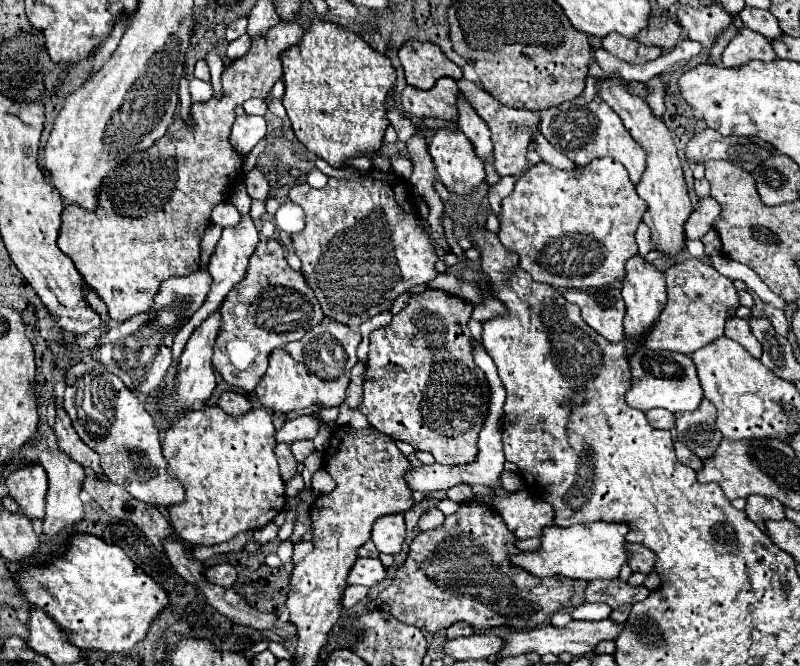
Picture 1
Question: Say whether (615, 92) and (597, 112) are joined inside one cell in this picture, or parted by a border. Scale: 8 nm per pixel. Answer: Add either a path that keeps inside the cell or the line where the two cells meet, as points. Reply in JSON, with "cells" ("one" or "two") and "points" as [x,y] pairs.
{"cells":"two","points":[[597,97],[604,100],[604,103],[609,104],[615,110],[623,121],[625,128],[633,137],[633,140],[636,140],[641,146]]}

